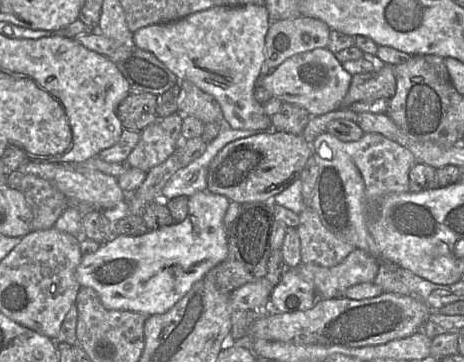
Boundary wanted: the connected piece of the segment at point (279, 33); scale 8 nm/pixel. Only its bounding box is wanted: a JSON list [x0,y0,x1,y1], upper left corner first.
[261,16,331,75]

